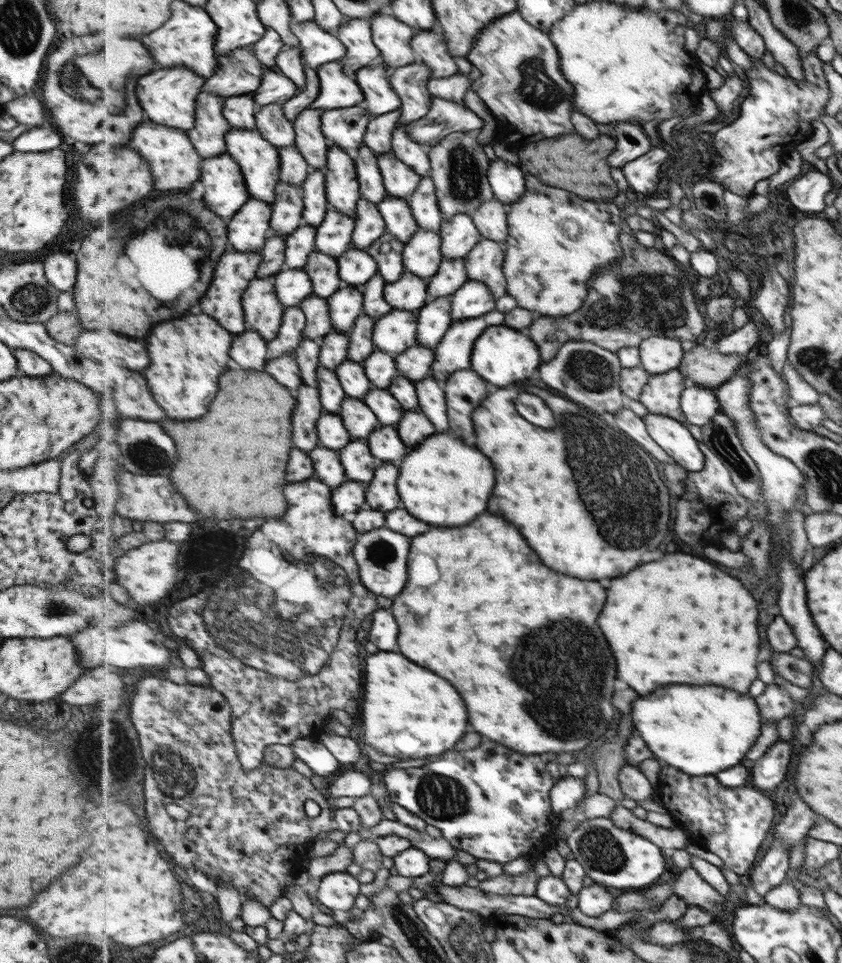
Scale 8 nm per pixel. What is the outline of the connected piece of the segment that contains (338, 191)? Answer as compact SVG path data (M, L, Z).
M332 144L325 173L330 204L343 214L356 218L363 196L354 157L347 154L343 148Z

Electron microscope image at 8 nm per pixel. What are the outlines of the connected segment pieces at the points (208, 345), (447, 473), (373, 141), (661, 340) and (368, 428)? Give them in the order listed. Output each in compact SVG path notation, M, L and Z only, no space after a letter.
M193 312L183 320L167 320L159 324L147 340L151 366L145 376L149 386L171 418L193 420L207 414L209 404L219 392L219 376L229 368L235 334L227 330L213 315Z
M451 432L432 434L399 463L399 494L415 518L419 516L431 526L463 526L487 510L495 490L495 466L481 450L467 446Z
M401 110L373 117L367 126L364 145L369 146L376 155L392 153L393 131L400 124Z
M664 335L647 337L639 345L642 356L641 366L651 375L679 369L685 353L681 341Z
M348 396L340 414L353 439L369 438L370 433L381 426L375 411L360 398Z

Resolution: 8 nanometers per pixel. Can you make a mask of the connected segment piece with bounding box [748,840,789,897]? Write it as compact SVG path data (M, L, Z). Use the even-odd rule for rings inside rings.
M775 840L765 852L760 863L753 868L753 874L748 878L749 884L759 896L775 888L783 879L788 869L788 852L781 848L781 844Z

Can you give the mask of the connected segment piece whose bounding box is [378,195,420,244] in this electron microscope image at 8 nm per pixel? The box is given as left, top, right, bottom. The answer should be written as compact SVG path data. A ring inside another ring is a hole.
M389 195L378 206L384 216L388 233L395 235L405 244L420 230L407 200Z

